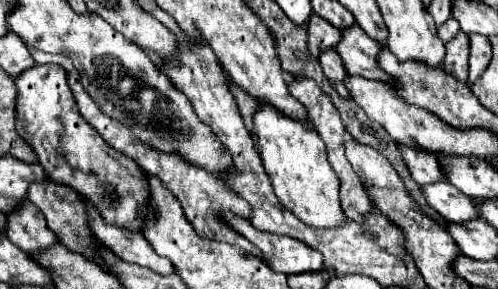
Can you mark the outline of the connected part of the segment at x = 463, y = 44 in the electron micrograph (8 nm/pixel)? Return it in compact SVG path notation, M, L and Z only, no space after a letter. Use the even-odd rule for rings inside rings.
M458 33L448 45L446 45L446 57L442 63L442 69L450 75L454 75L458 81L468 83L468 35Z

